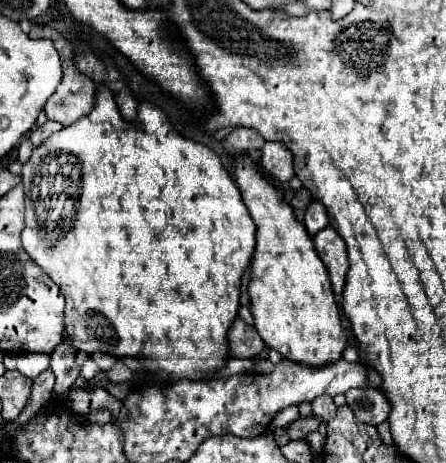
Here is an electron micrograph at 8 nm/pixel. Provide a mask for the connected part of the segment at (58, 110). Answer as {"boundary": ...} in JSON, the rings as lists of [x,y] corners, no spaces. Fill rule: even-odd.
{"boundary":[[[33,25],[31,31],[29,31],[29,37],[31,39],[49,39],[53,41],[59,57],[61,57],[61,65],[63,65],[63,79],[61,83],[57,85],[55,93],[51,95],[51,99],[47,101],[45,105],[45,115],[47,119],[51,121],[59,121],[63,123],[65,127],[75,123],[79,117],[87,115],[91,109],[93,109],[93,101],[95,101],[95,83],[89,79],[89,77],[83,77],[77,67],[75,67],[75,45],[71,41],[67,41],[59,31],[51,29],[51,27],[41,27],[41,25]]]}

